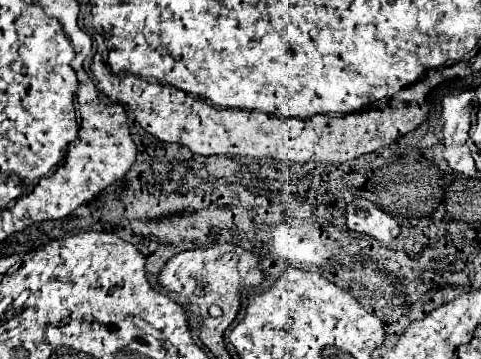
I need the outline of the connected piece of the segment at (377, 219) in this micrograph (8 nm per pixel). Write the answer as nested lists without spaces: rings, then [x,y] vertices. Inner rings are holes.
[[[355,198],[347,204],[345,220],[349,230],[371,236],[383,244],[391,244],[401,234],[399,222],[365,198]]]

